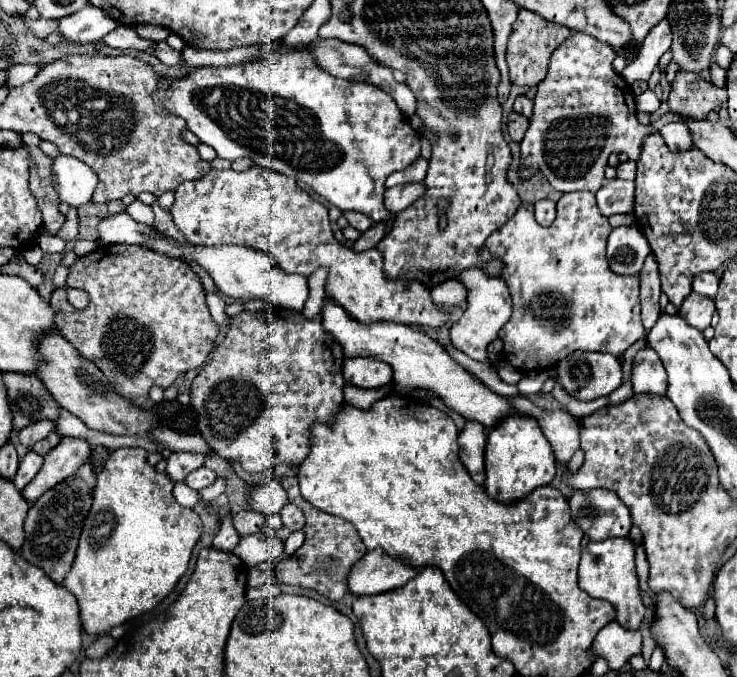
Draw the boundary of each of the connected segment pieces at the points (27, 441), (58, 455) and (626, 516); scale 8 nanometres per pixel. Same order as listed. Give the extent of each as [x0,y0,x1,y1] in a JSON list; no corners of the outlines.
[[19,420,53,448],[21,438,91,502],[569,488,631,540]]

